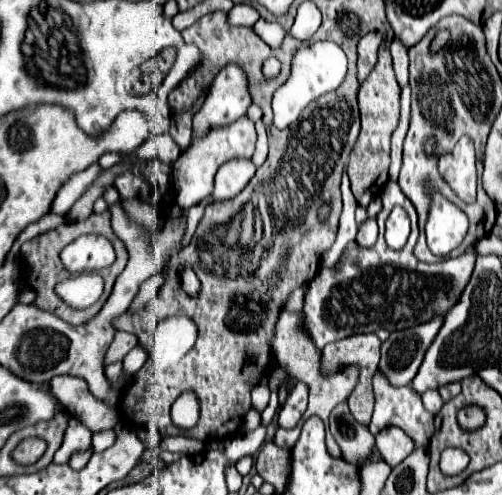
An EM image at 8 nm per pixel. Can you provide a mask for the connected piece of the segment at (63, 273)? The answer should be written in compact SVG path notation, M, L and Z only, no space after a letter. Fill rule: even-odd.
M109 212L91 214L91 216L89 216L87 220L83 220L83 222L61 224L61 226L45 232L45 234L41 234L41 236L37 236L37 238L33 238L33 240L29 240L29 242L25 242L25 244L21 246L21 252L19 252L19 254L21 254L21 276L23 276L23 280L27 282L27 286L31 286L31 288L37 292L37 298L35 298L35 306L37 306L37 308L51 312L51 314L59 316L61 320L65 320L65 322L69 322L69 324L85 324L85 322L89 322L89 320L93 318L95 312L99 312L99 308L105 304L105 300L109 298L109 294L111 294L111 290L113 290L115 278L123 272L125 266L109 266L109 268L103 268L103 272L99 272L99 276L103 276L103 280L105 280L105 292L103 292L103 296L97 300L97 304L93 304L93 306L89 306L89 308L85 308L85 310L73 310L73 308L69 308L69 306L53 292L53 286L59 284L59 282L63 282L65 278L69 278L69 272L67 272L67 270L63 268L63 264L61 264L59 252L61 252L71 240L79 238L81 234L91 234L91 232L101 234L101 236L105 236L105 238L115 246L117 256L125 256L125 254L127 254L125 244L115 236L115 232L111 230L111 222L109 222L109 220L111 220L111 218L109 218Z

